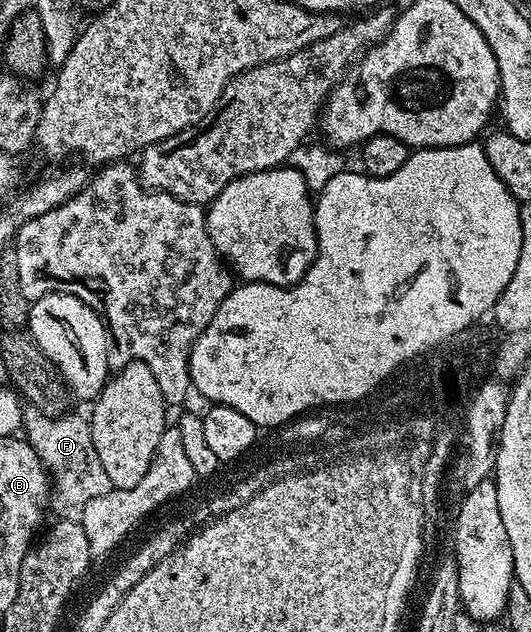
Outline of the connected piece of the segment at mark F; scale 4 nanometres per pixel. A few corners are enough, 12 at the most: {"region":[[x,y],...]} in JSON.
{"region":[[23,414],[52,513],[78,521],[111,489],[88,421]]}

